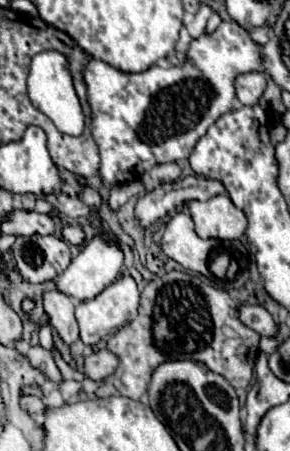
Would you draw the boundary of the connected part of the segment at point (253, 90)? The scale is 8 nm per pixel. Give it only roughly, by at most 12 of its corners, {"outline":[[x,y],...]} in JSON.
{"outline":[[263,72],[235,78],[241,104],[257,104],[265,90]]}

